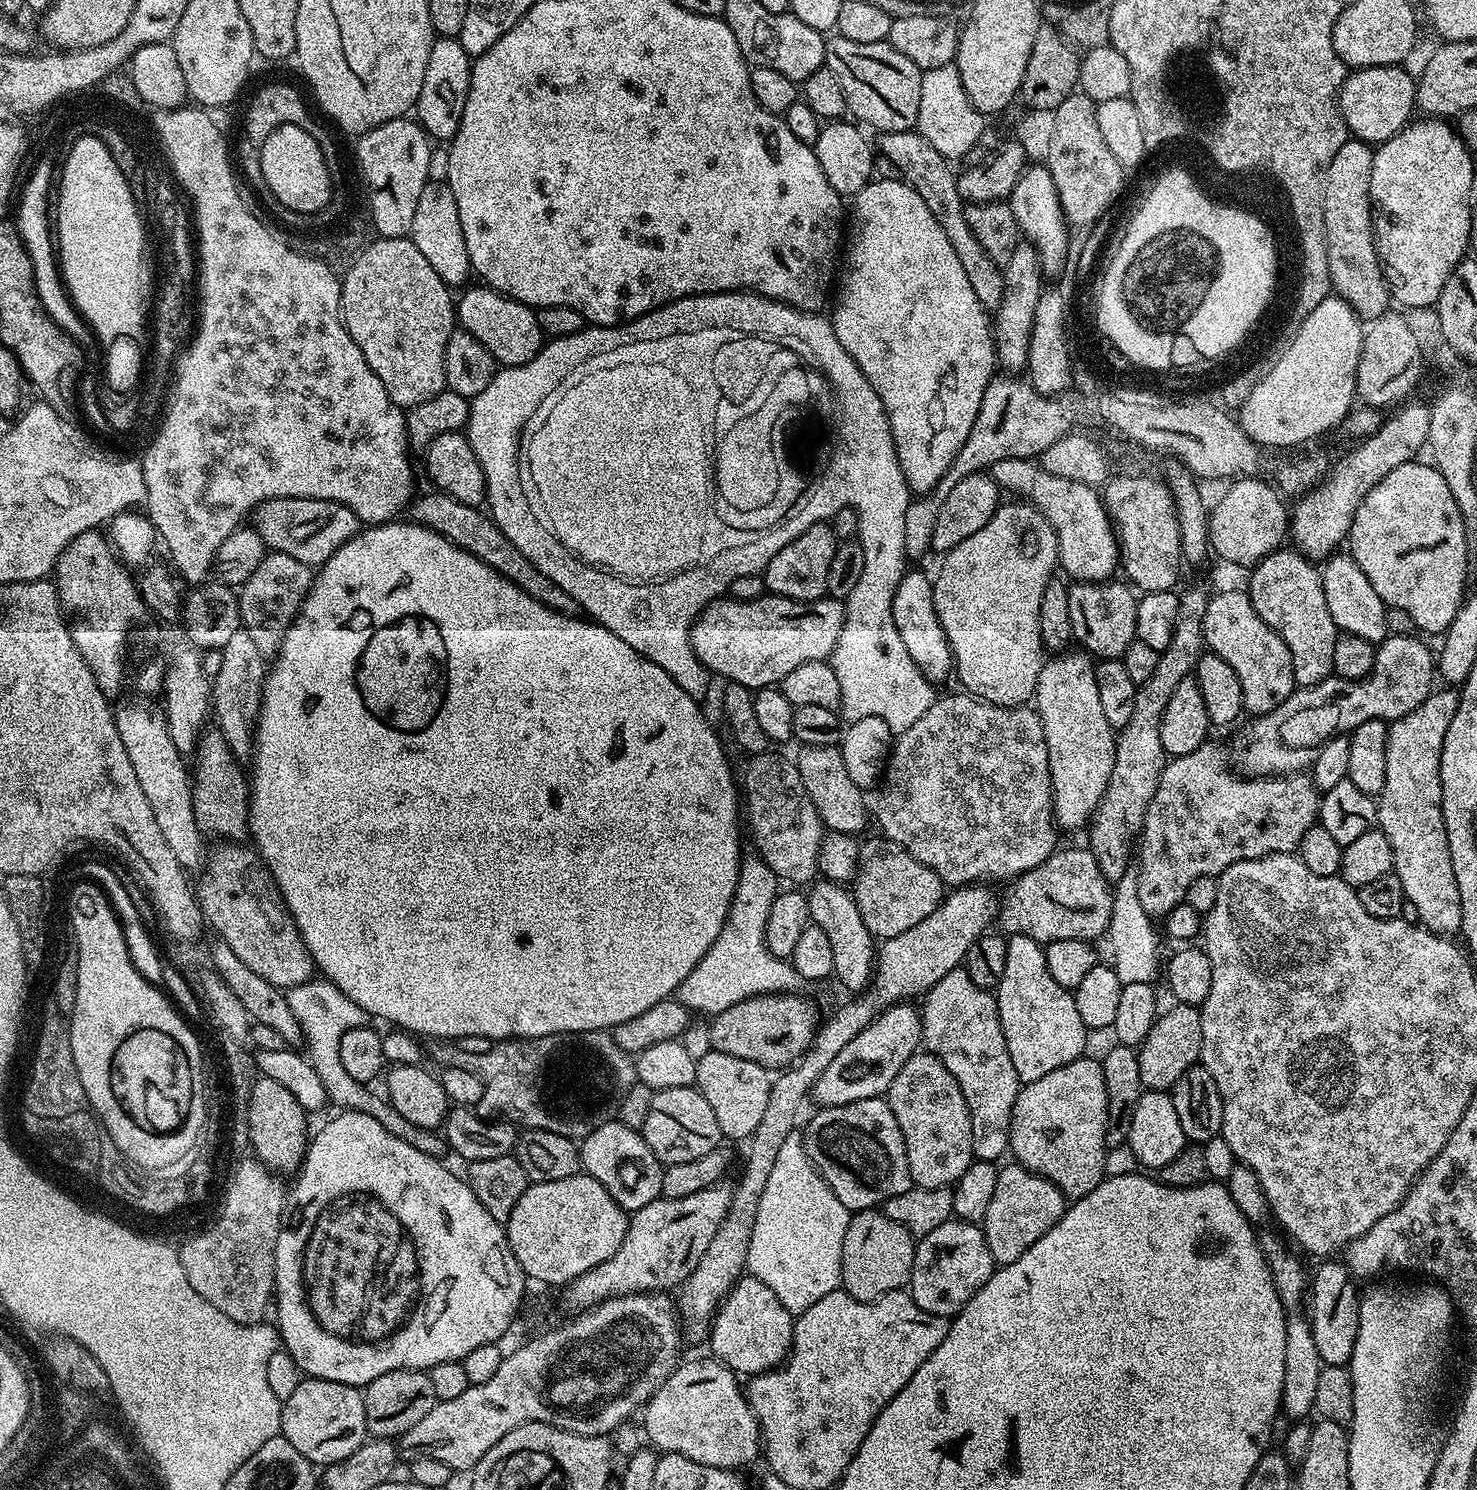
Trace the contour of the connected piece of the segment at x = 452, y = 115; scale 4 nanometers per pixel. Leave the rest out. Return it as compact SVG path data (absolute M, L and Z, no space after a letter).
M451 36L433 39L430 59L426 62L426 78L422 78L422 90L414 109L419 123L433 141L451 142L458 134L462 110L466 110L466 98L470 94L471 77L472 60L459 39Z

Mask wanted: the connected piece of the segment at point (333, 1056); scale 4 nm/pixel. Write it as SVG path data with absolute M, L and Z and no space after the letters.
M314 978L287 989L285 996L290 1010L293 1011L304 1032L306 1054L311 1064L318 1070L318 1078L322 1078L322 1086L326 1086L329 1101L333 1105L336 1103L337 1109L370 1114L370 1118L382 1122L382 1126L386 1126L386 1130L390 1130L394 1138L402 1138L402 1142L410 1142L410 1146L414 1146L414 1150L422 1150L422 1154L430 1154L437 1158L449 1155L448 1142L439 1131L419 1128L406 1122L406 1118L402 1118L402 1114L398 1114L398 1110L394 1110L394 1106L389 1104L383 1095L375 1096L371 1092L373 1090L371 1087L354 1082L354 1078L346 1074L346 1069L343 1068L339 1057L339 1043L346 1030L365 1027L369 1023L368 1013L356 1002L351 1002L350 998L333 983L323 978Z

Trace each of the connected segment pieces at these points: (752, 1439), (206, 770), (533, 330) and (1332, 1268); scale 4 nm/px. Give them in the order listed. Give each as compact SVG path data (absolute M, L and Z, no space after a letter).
M706 1358L681 1361L666 1382L656 1389L644 1408L644 1434L647 1439L650 1438L649 1443L661 1453L680 1453L703 1465L736 1470L738 1466L744 1466L756 1456L759 1457L762 1450L760 1423L748 1404L743 1387L738 1384L737 1375L719 1360Z
M218 730L203 733L202 743L198 748L200 761L196 764L196 772L191 777L192 805L194 818L201 832L216 836L224 842L240 842L243 836L249 835L248 801L250 799L250 780L240 769L241 761L230 750L226 738Z
M468 286L459 293L455 301L456 318L459 327L463 331L474 334L486 350L496 359L497 365L509 368L510 366L522 366L530 362L540 353L546 343L544 331L538 326L538 318L535 311L529 305L518 302L512 296L506 296L502 292L487 286L472 288Z
M1332 1262L1321 1263L1324 1265L1313 1274L1312 1284L1310 1280L1310 1298L1312 1294L1312 1316L1310 1315L1310 1323L1312 1333L1314 1334L1314 1346L1318 1346L1321 1365L1327 1366L1333 1364L1342 1368L1352 1363L1354 1342L1358 1338L1361 1297L1358 1295L1358 1292L1356 1296L1356 1286L1354 1284L1356 1282L1352 1273L1348 1271L1347 1265L1342 1262L1337 1262L1337 1264L1328 1263Z

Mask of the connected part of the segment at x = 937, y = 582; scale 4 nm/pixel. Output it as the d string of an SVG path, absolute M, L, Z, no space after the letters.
M1001 503L982 530L943 553L944 561L932 580L934 610L952 647L955 679L960 679L965 693L1007 708L1027 705L1036 691L1038 674L1046 659L1038 630L1038 606L1042 606L1042 590L1053 579L1052 571L1057 571L1060 558L1054 526L1031 504L1019 503Z

